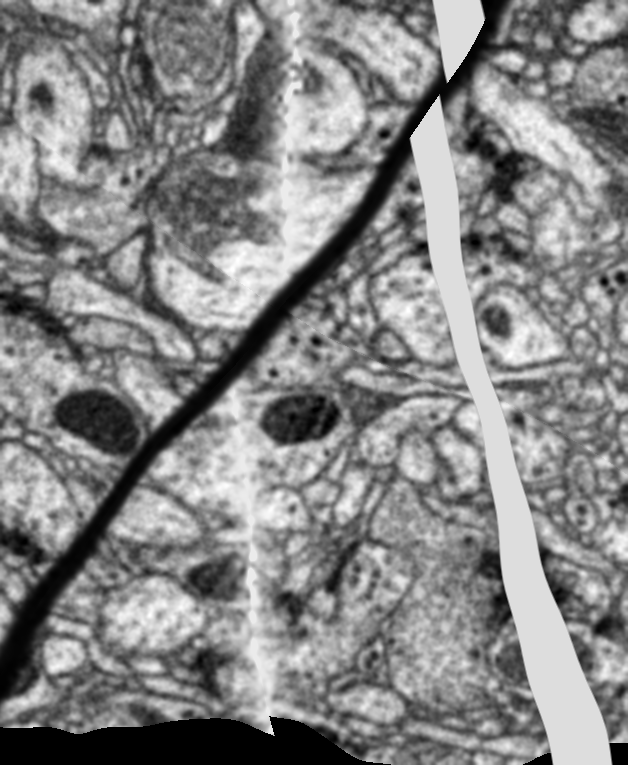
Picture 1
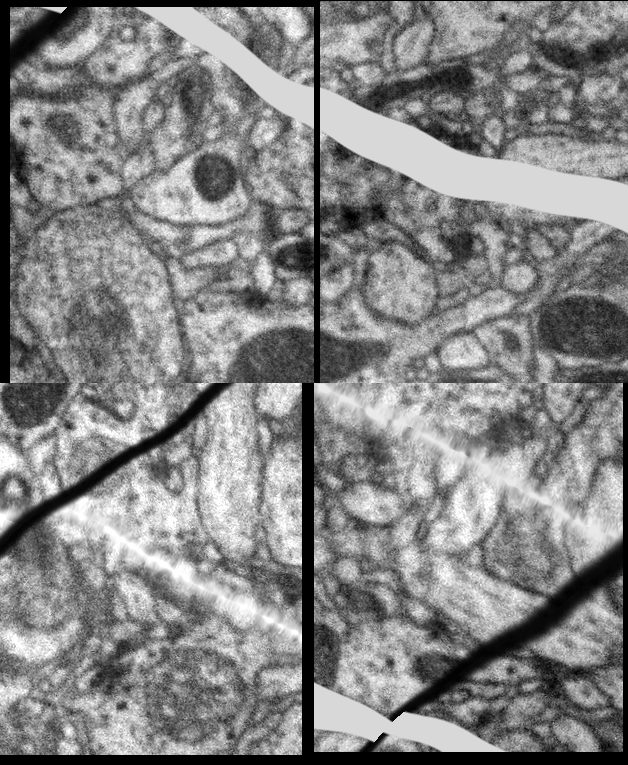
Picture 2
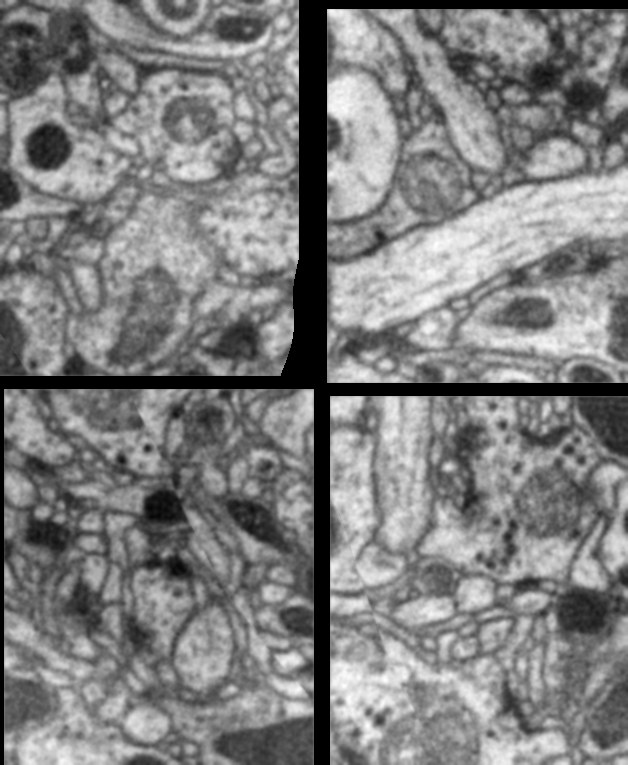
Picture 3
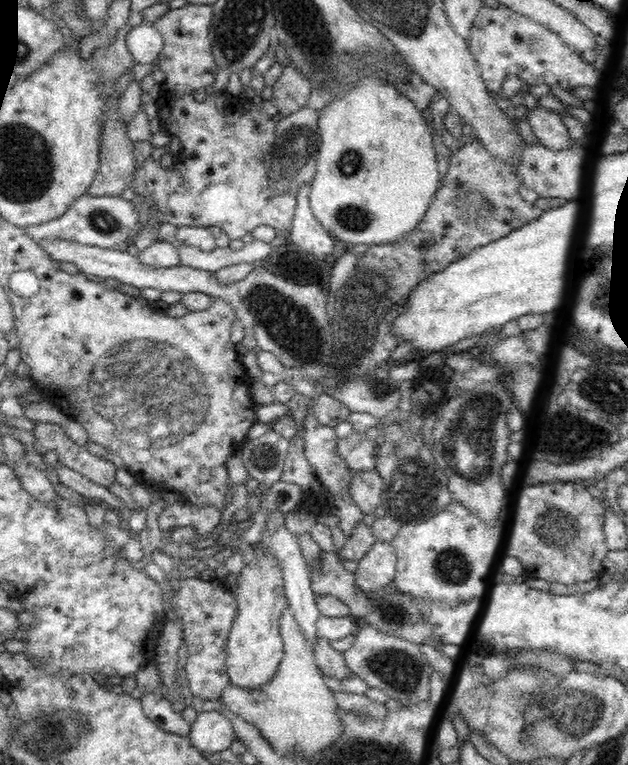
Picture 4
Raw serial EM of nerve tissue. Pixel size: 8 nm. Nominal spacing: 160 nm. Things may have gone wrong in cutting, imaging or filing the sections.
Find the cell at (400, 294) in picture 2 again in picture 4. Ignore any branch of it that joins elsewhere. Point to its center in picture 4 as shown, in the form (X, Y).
(254, 646)

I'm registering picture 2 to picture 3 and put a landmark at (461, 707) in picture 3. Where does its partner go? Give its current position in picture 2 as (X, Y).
(156, 663)

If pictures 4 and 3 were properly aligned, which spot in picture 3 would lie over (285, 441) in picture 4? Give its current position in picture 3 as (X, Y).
(228, 404)

